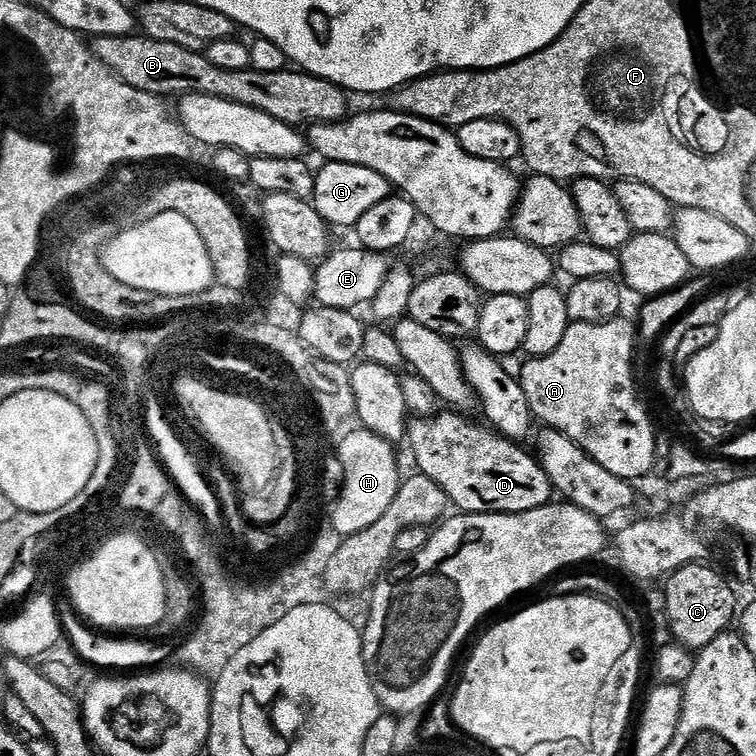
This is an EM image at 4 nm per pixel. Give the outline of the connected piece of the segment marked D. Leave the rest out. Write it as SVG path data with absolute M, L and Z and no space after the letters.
M440 410L434 416L413 419L406 442L412 446L419 475L438 482L449 501L464 514L529 512L549 503L554 489L539 459L517 441L507 440L480 424L455 410Z

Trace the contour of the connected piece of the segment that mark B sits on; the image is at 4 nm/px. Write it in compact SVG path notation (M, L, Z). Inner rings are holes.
M143 34L131 36L97 36L94 40L96 57L111 70L116 77L131 88L148 92L151 96L165 98L173 96L191 96L202 94L210 98L222 98L262 110L278 122L293 126L311 126L314 124L337 124L349 115L349 93L309 72L285 70L274 74L246 70L222 70L214 66L204 52L195 52L186 46L174 46L174 42L158 42Z

